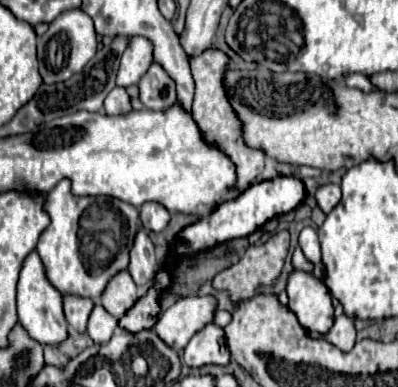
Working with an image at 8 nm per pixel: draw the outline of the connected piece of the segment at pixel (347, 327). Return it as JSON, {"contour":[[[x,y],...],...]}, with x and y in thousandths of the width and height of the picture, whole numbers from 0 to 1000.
{"contour":[[[844,817],[844,832],[834,842],[834,853],[824,863],[779,863],[789,873],[814,873],[824,884],[834,884],[839,894],[849,894],[854,904],[874,910],[889,899],[894,889],[894,842],[889,842],[889,827],[874,822],[874,817]]]}

